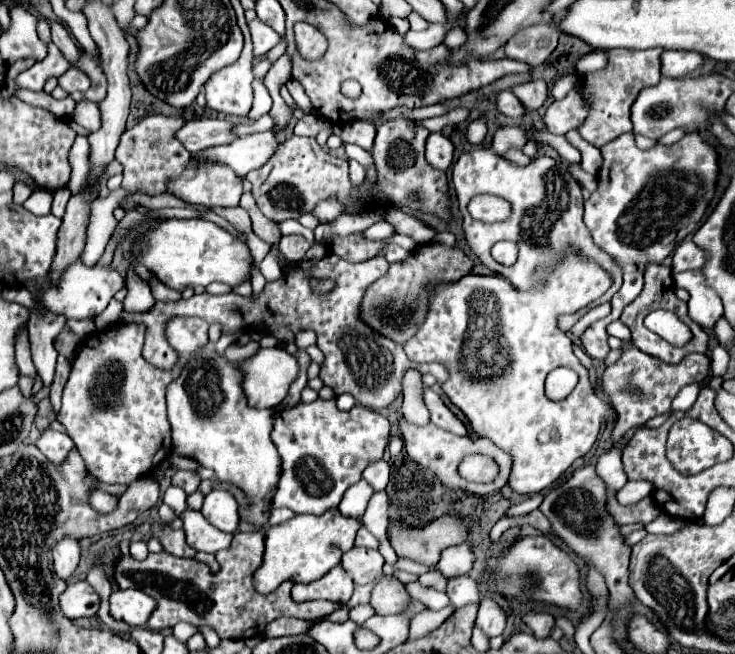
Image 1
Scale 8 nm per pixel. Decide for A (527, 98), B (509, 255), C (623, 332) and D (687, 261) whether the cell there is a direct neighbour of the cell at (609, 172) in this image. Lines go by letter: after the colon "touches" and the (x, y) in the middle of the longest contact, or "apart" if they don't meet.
A: apart
B: apart
C: touches (610, 323)
D: touches (677, 245)

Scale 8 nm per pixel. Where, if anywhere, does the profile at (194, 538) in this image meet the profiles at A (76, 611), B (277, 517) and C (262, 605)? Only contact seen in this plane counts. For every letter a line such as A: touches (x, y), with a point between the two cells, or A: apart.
A: apart
B: apart
C: touches (227, 547)

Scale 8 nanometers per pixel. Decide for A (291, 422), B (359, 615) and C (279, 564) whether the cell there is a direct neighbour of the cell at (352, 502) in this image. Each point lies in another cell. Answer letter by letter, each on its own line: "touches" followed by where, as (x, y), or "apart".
A: touches (346, 490)
B: apart
C: touches (345, 515)

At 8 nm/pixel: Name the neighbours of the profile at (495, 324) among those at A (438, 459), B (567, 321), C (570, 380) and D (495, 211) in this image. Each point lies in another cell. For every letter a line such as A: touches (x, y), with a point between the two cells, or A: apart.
A: touches (500, 449)
B: touches (567, 312)
C: touches (570, 392)
D: apart

